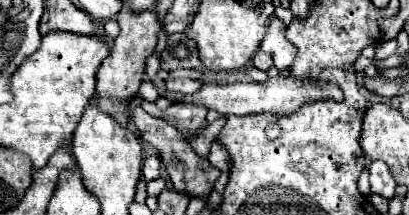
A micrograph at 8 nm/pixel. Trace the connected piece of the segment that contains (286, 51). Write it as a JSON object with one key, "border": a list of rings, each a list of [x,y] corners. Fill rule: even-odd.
{"border":[[[271,18],[271,26],[261,42],[261,50],[273,58],[279,70],[287,70],[297,56],[297,48],[285,40],[285,30],[287,28],[281,20]]]}

